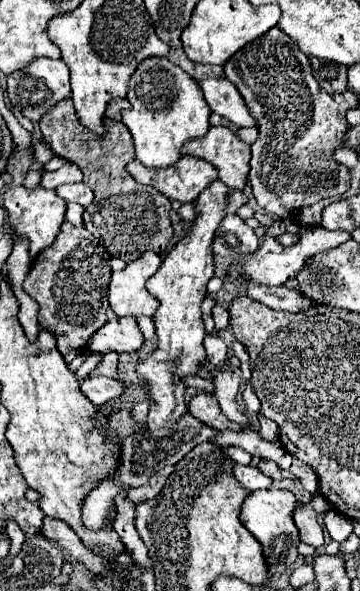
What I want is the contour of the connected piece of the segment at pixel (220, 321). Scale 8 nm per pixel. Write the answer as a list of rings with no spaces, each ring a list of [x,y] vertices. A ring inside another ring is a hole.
[[[217,303],[217,305],[213,307],[213,323],[215,323],[215,329],[217,329],[217,331],[227,329],[227,325],[229,325],[227,309],[225,309],[221,303]]]

